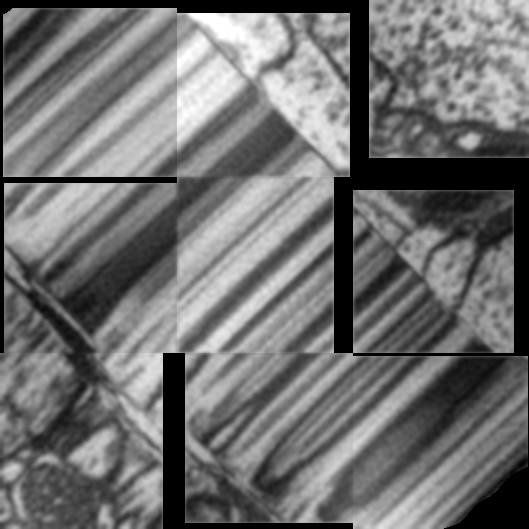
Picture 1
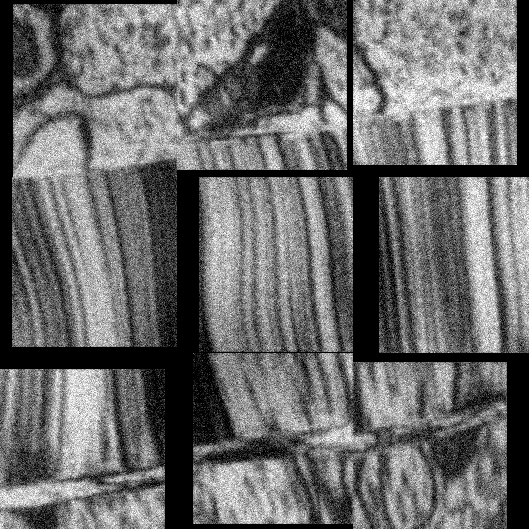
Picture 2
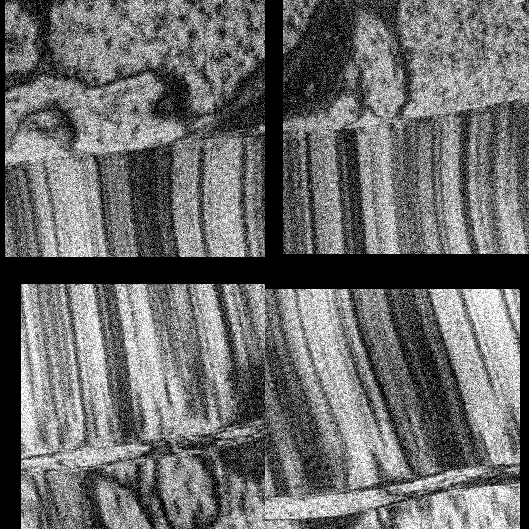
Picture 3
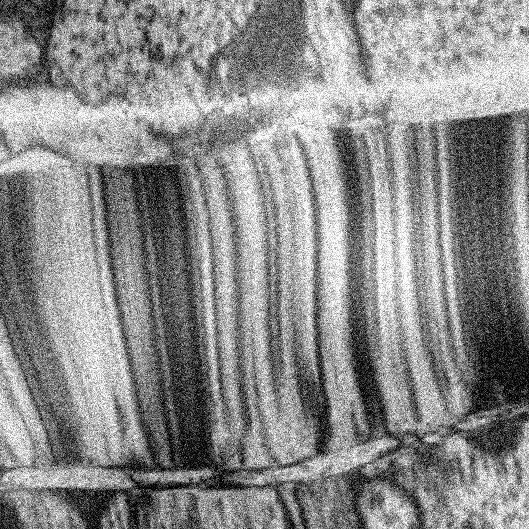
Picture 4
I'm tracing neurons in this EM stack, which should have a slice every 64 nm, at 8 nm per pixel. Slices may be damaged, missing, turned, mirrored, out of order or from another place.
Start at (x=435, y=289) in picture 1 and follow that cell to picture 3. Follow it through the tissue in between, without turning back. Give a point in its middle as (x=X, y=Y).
(x=383, y=83)

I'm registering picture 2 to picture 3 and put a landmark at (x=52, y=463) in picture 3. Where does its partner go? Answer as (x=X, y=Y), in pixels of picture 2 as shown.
(x=319, y=442)

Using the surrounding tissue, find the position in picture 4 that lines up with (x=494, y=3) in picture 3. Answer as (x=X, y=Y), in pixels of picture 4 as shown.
(x=470, y=25)

